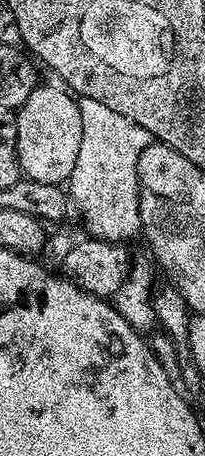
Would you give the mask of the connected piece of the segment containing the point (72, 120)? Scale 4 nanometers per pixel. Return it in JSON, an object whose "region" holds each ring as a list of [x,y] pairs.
{"region":[[[37,85],[30,97],[17,109],[16,159],[21,173],[46,185],[63,185],[72,176],[77,150],[82,140],[82,118],[77,99],[63,87]]]}

